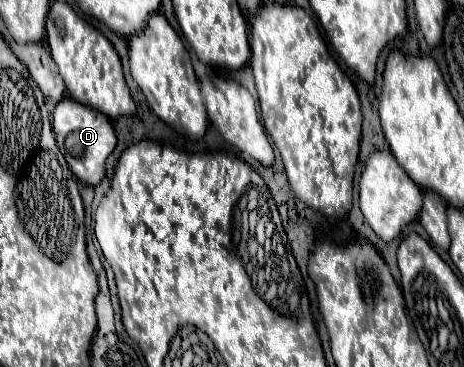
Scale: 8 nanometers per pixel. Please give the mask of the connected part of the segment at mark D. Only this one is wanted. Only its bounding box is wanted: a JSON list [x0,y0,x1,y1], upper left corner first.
[51,99,117,187]

